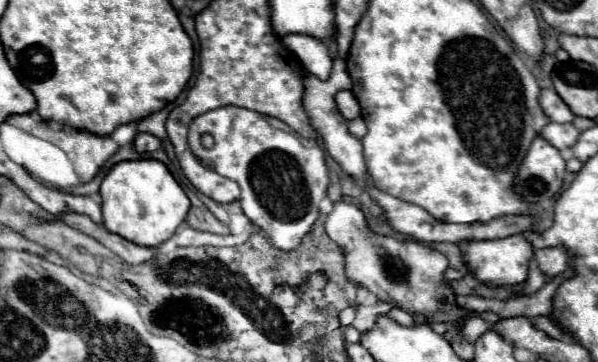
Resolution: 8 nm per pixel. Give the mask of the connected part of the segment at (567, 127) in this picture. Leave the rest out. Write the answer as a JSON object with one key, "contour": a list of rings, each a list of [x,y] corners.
{"contour":[[[548,123],[540,131],[540,135],[548,143],[552,143],[556,149],[560,149],[560,151],[570,149],[570,145],[574,145],[574,141],[578,141],[578,133],[580,131],[572,123],[564,123],[564,125],[560,125],[560,123]]]}

